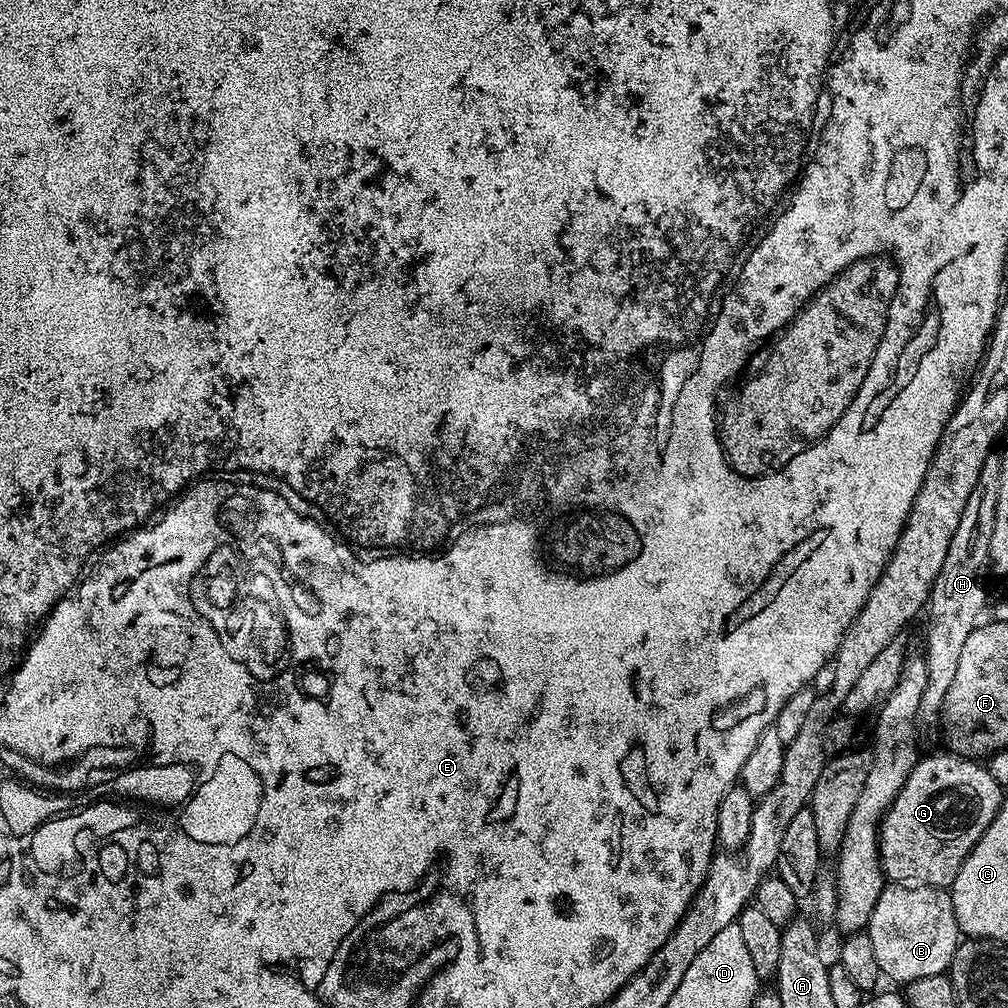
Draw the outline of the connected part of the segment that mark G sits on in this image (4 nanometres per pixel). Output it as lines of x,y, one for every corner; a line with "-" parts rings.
951,750
943,751
933,756
921,755
914,770
910,770
910,778
906,778
906,786
902,786
898,798
894,798
880,821
880,865
889,881
931,884
933,888
947,889
954,882
962,862
972,853
978,838
982,838
998,814
1002,785
990,778
987,767

